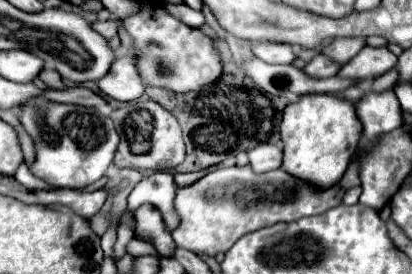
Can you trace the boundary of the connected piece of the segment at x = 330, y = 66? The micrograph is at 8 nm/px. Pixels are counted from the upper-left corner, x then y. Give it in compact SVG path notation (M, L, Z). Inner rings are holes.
M315 56L303 70L305 70L305 74L309 74L309 76L313 76L313 78L329 78L329 76L335 76L337 74L337 70L341 68L339 64L335 64L335 62L331 62L331 60L323 60L325 56Z

